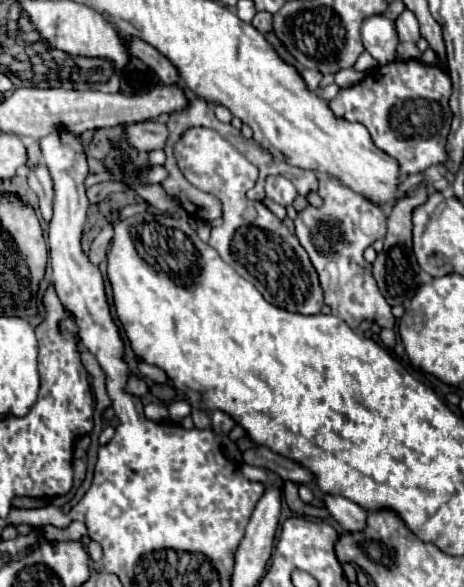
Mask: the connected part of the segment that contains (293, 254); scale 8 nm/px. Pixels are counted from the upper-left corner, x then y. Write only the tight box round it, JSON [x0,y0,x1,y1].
[174,127,324,315]

